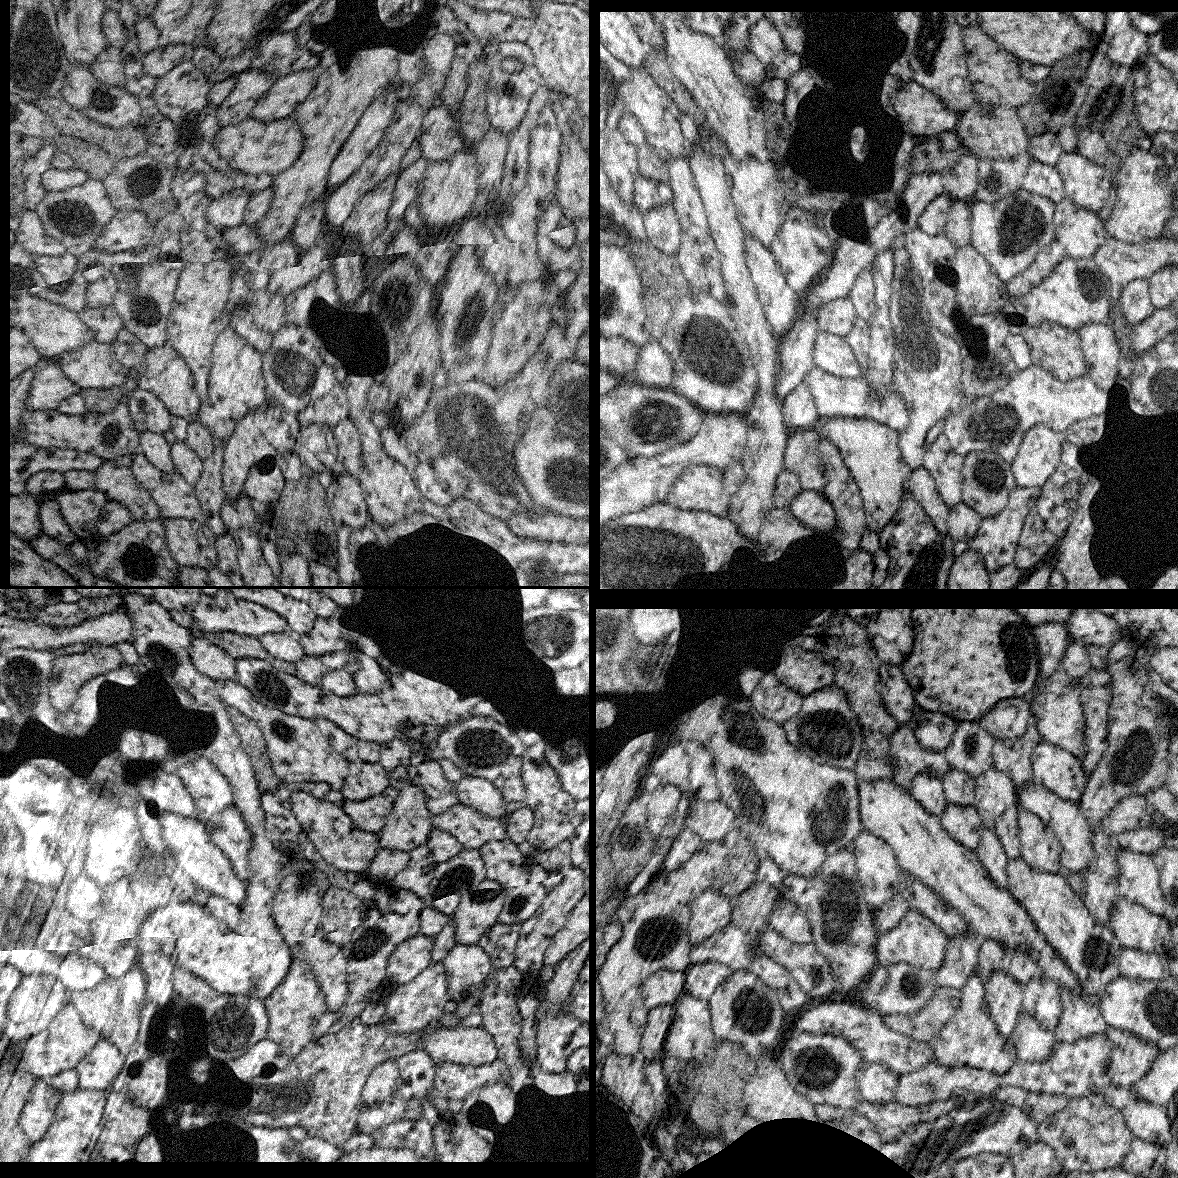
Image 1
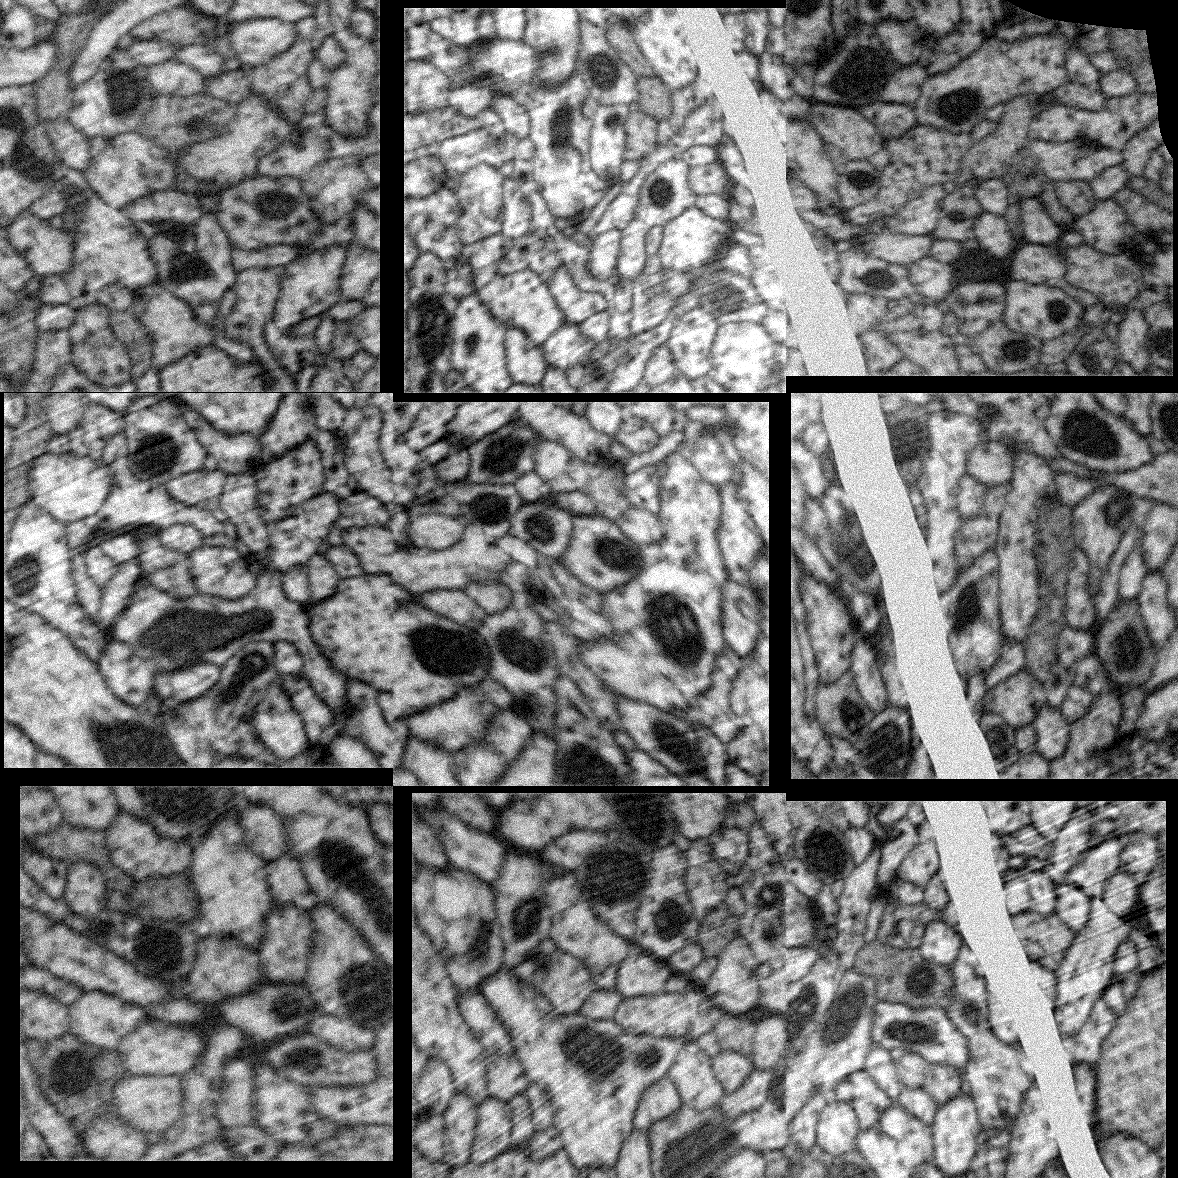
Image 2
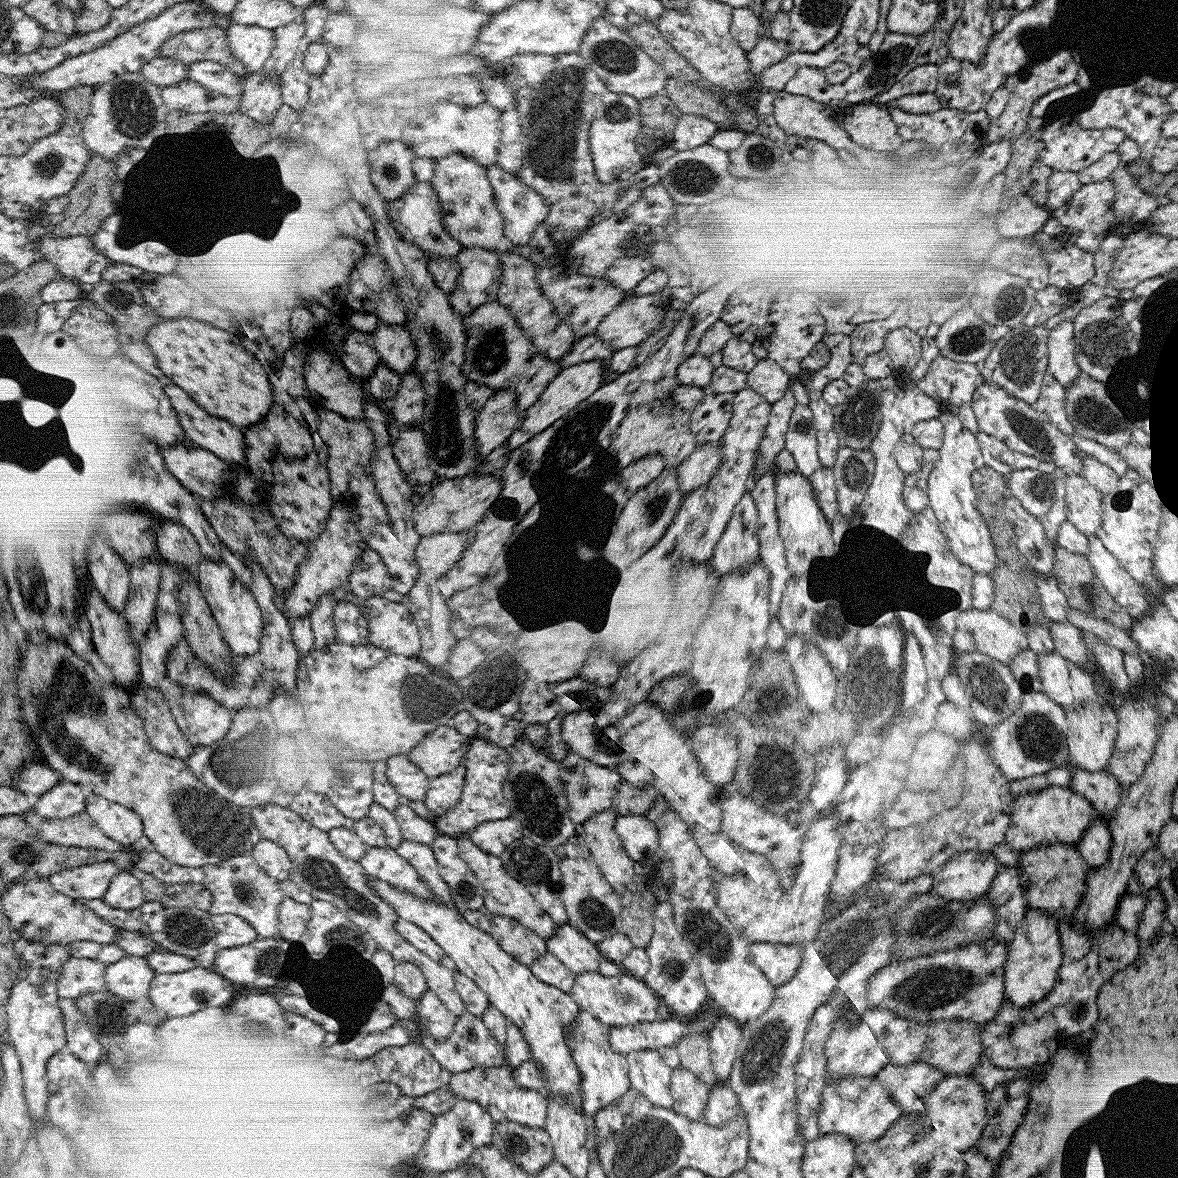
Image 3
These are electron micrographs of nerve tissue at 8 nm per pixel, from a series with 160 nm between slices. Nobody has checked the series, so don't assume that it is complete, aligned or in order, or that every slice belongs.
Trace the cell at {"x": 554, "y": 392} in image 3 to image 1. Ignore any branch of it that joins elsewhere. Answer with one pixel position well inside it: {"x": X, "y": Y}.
{"x": 51, "y": 386}

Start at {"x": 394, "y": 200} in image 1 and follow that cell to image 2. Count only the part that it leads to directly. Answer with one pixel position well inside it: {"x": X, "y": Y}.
{"x": 1039, "y": 230}

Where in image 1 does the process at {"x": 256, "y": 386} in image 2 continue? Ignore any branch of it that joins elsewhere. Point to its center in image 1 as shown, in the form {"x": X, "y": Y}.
{"x": 241, "y": 954}

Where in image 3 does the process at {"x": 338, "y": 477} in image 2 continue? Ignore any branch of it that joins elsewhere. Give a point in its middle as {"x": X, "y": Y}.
{"x": 371, "y": 578}

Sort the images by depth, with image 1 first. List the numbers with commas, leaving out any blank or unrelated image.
1, 3, 2

